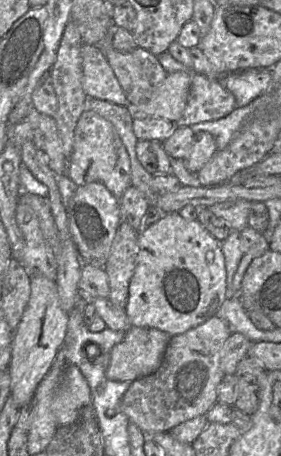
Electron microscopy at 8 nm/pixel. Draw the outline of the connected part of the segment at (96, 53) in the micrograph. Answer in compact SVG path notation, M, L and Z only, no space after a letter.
M83 44L81 57L85 94L88 97L126 106L127 97L101 48L98 45Z

